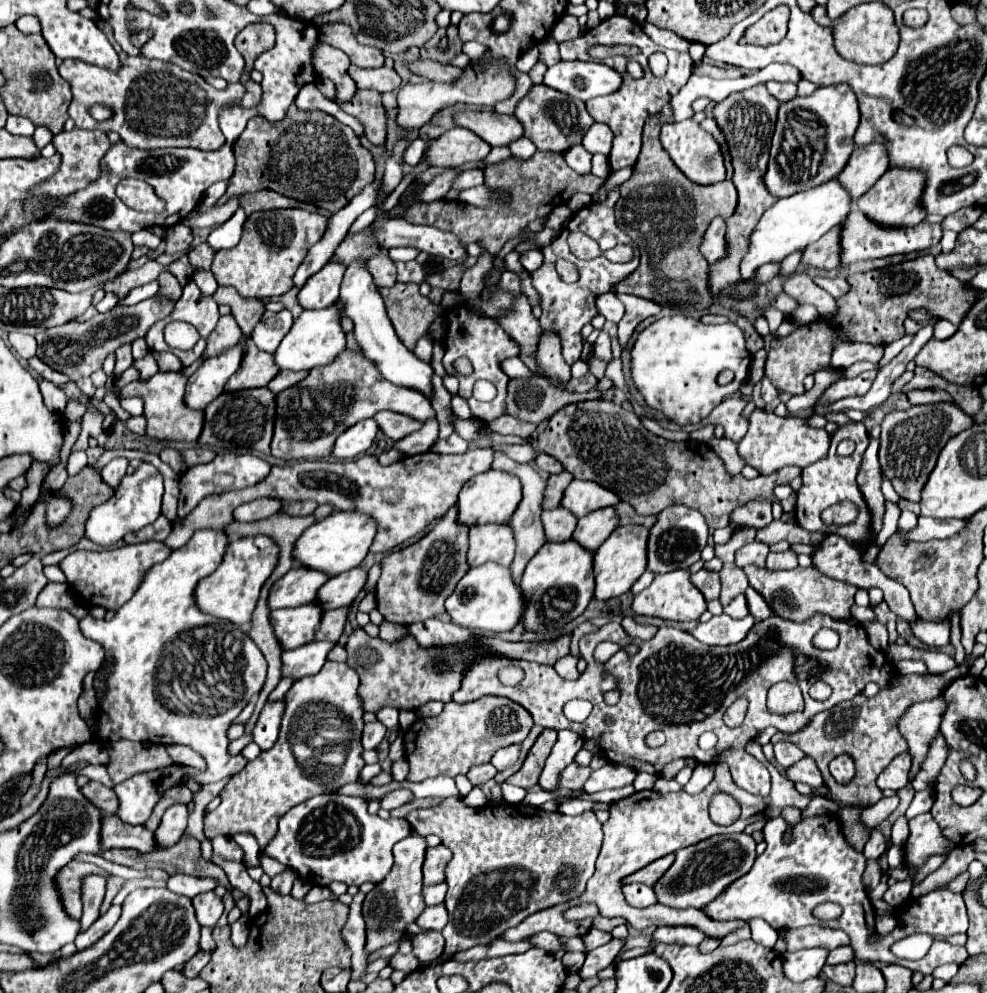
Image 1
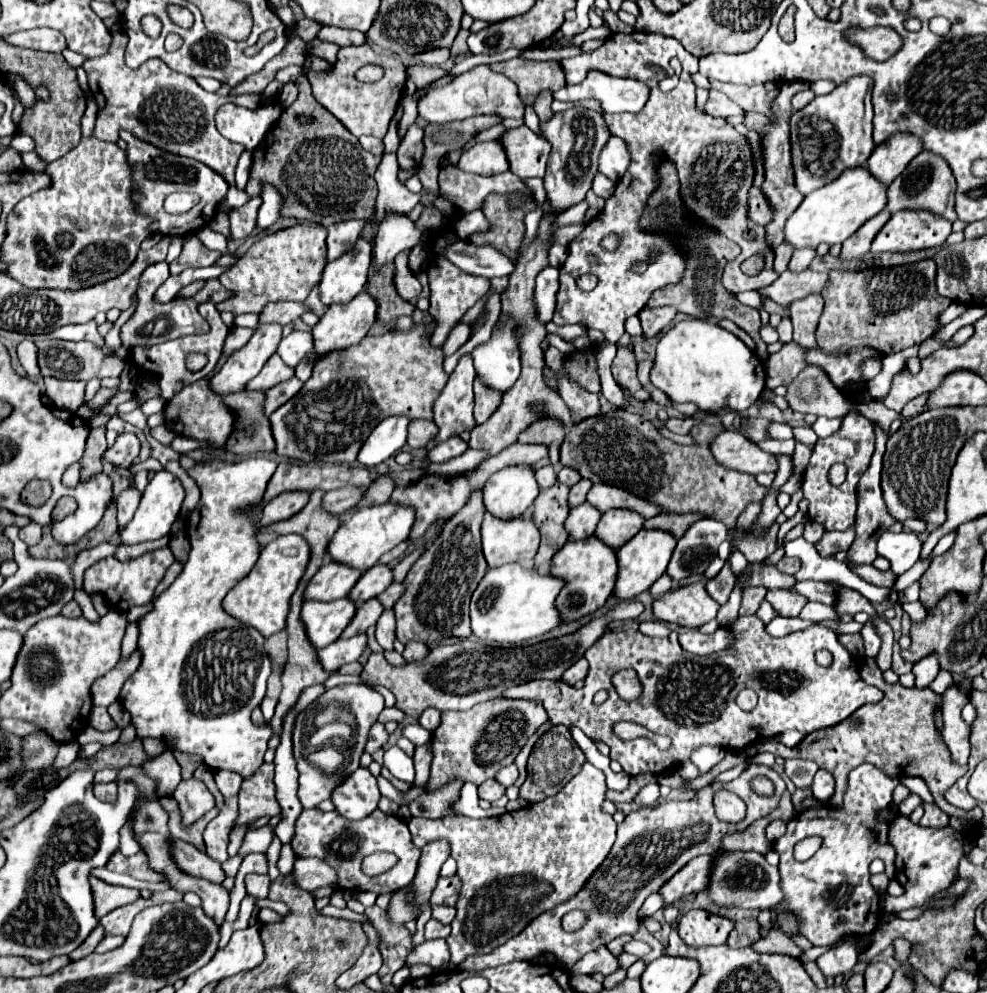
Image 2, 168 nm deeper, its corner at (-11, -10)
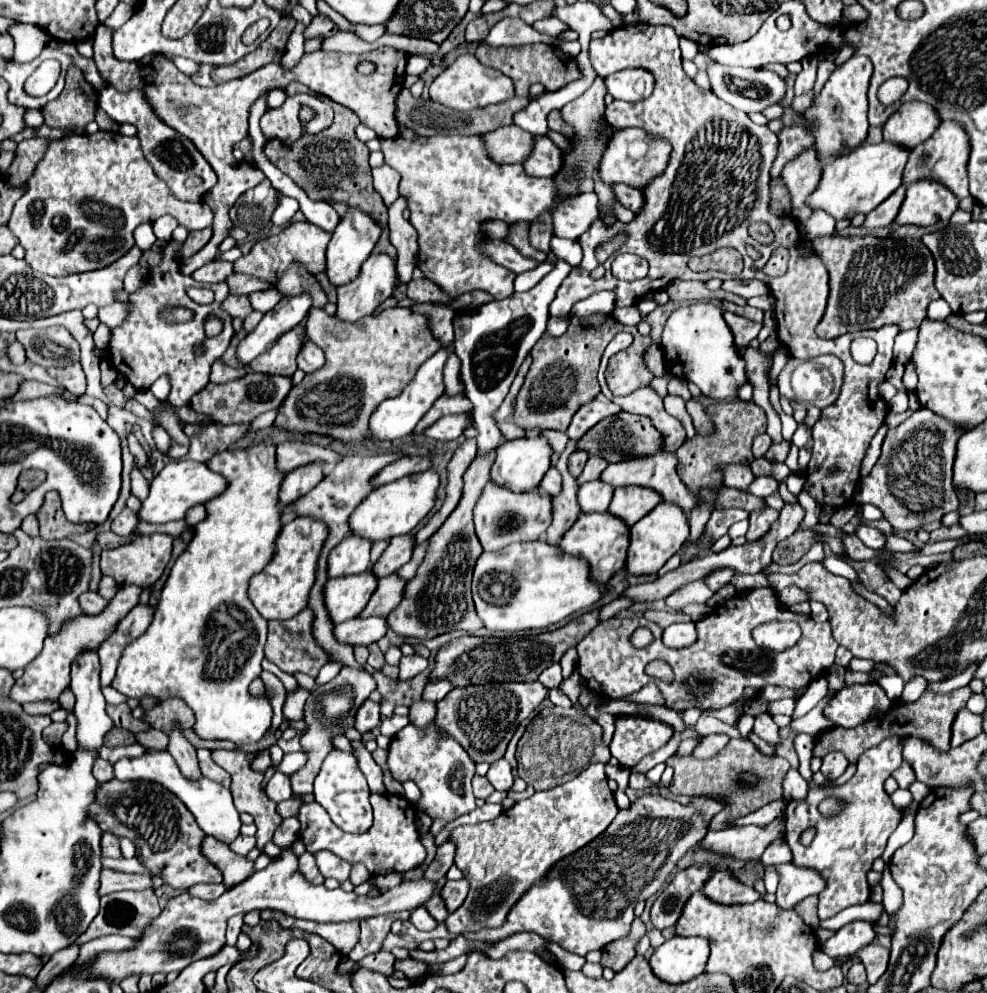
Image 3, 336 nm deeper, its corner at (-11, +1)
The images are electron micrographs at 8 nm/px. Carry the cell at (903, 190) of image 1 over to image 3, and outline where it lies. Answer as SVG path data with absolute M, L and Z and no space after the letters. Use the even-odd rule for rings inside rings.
M942 121L940 127L934 131L932 137L928 137L924 143L916 145L910 151L908 165L904 167L904 185L916 183L920 179L926 181L940 181L948 191L952 191L958 199L968 197L968 173L966 173L966 161L968 161L968 135L964 133L960 123L954 121Z

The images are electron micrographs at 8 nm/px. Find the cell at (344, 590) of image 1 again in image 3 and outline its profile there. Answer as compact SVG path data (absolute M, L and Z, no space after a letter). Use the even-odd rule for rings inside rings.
M400 535L390 539L390 545L382 553L382 557L372 565L372 573L376 579L382 579L386 575L396 573L404 563L410 561L414 549L414 537L412 535Z

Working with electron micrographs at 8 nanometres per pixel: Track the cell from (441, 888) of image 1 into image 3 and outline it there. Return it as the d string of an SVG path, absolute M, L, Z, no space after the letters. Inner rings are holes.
M434 895L432 901L428 901L424 907L428 909L428 913L430 913L438 923L442 923L442 921L448 917L448 909L446 909L444 899L442 899L440 895Z

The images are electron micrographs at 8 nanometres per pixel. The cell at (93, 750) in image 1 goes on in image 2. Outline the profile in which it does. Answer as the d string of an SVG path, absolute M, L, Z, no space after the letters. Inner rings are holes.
M166 750L162 756L154 758L154 760L148 760L144 766L146 774L154 780L158 780L158 786L156 790L160 794L164 794L164 790L174 790L176 784L182 780L180 776L180 766L176 762L176 758L172 756L170 750Z

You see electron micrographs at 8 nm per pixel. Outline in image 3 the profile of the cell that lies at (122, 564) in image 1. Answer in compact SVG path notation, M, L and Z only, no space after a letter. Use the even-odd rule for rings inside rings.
M158 533L156 535L138 535L128 545L122 545L118 549L104 549L102 559L100 559L102 575L114 577L120 587L124 587L124 585L150 587L152 583L156 583L162 577L162 573L170 561L172 541L174 539L170 535L158 535Z

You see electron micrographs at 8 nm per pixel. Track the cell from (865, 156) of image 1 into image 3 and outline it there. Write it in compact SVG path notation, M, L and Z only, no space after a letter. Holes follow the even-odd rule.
M920 101L902 103L900 109L884 125L884 141L914 149L918 143L926 141L938 125L940 117L930 105Z

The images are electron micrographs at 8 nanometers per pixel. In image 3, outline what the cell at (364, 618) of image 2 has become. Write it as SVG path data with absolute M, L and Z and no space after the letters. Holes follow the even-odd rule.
M394 573L390 577L382 577L378 581L376 591L372 593L368 605L364 607L364 611L358 617L386 617L400 601L402 601L402 591L404 591L404 581Z

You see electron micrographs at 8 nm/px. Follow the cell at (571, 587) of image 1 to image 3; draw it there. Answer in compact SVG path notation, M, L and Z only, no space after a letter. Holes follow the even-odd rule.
M582 513L578 521L564 533L558 547L564 553L570 553L574 557L584 557L592 569L592 581L600 581L600 585L608 583L614 573L618 573L624 567L626 551L628 551L628 539L630 529L624 521L616 519L614 515L606 513Z

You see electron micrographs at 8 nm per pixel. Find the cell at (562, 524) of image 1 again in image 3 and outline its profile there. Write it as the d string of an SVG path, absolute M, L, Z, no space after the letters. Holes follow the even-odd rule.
M596 479L590 483L580 485L578 489L578 505L582 513L604 513L612 499L614 487Z

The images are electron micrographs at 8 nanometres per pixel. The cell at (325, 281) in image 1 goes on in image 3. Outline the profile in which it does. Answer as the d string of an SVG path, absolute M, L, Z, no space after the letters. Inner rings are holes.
M348 209L348 213L338 223L338 227L328 243L328 251L326 251L326 259L328 259L326 275L328 275L330 283L336 287L352 283L360 275L360 267L372 253L378 237L380 237L380 227L376 225L376 221L372 217L368 217L366 213L362 213L358 209Z

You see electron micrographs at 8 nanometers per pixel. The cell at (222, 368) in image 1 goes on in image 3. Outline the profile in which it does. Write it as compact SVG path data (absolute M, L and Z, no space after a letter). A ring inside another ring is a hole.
M298 295L298 297L284 297L274 309L270 309L264 319L258 323L258 327L246 335L244 341L240 341L236 349L236 357L242 365L250 365L258 355L262 355L266 349L270 349L272 343L278 341L280 335L294 329L304 315L310 309L310 297Z

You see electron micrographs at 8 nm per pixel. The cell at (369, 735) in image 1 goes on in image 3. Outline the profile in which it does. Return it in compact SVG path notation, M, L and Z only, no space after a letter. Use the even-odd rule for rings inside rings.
M370 699L362 703L362 707L358 709L356 713L356 723L354 727L360 731L360 733L370 733L374 727L380 725L380 705L378 703L372 703Z

